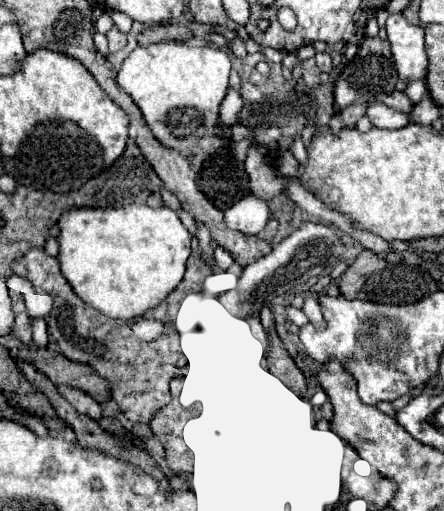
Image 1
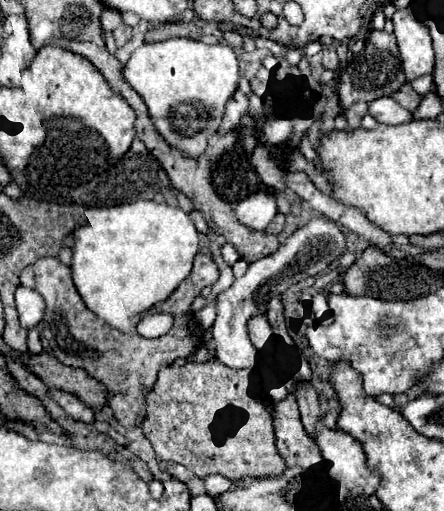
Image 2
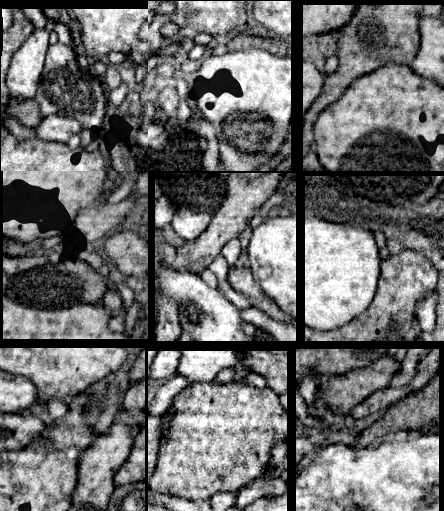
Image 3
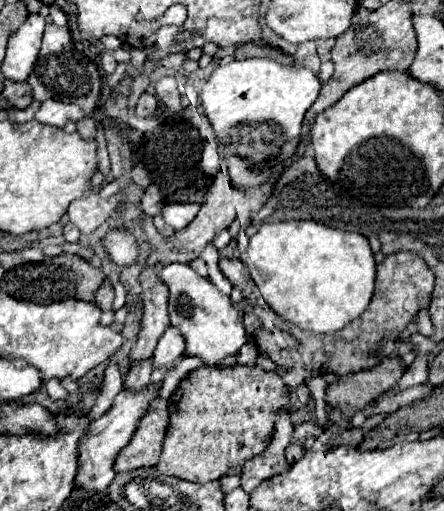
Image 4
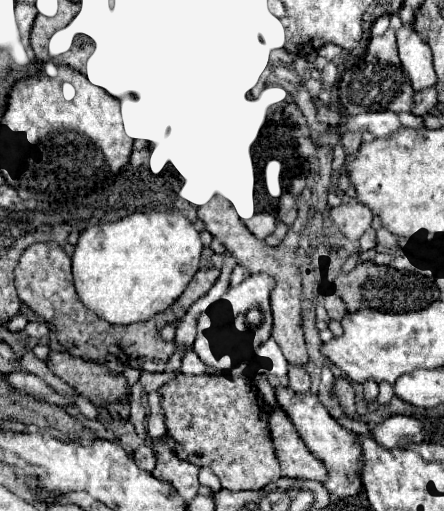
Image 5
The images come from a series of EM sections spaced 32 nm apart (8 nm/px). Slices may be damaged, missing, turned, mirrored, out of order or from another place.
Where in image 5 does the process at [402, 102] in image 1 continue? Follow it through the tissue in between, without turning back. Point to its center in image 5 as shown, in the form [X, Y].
[423, 102]

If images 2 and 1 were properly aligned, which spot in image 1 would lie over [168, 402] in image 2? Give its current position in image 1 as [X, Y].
[179, 413]

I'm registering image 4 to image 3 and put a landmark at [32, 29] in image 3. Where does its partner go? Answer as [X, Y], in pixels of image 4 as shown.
[27, 13]

